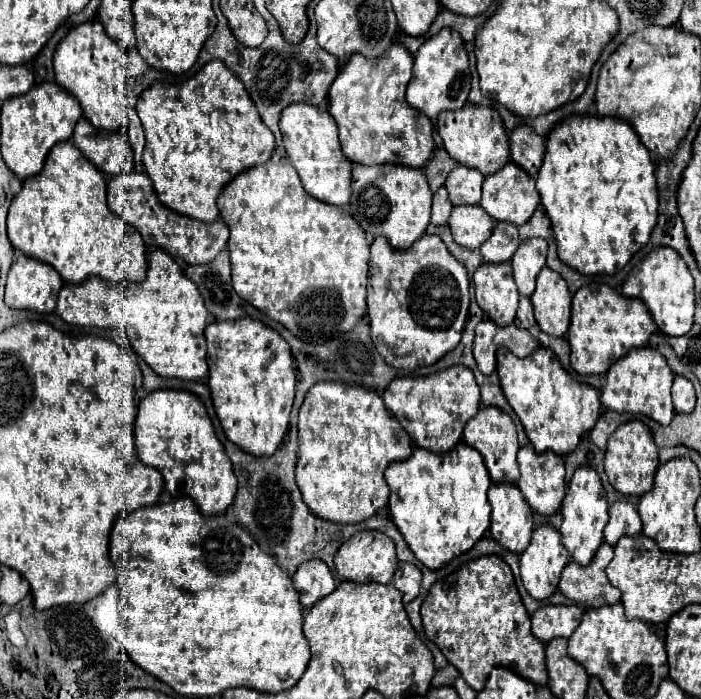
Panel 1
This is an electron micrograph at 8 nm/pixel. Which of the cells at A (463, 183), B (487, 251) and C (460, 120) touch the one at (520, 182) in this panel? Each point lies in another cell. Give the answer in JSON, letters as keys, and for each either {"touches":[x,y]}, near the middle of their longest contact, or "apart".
{"A":{"touches":[481,190]},"B":{"touches":[508,221]},"C":{"touches":[497,171]}}

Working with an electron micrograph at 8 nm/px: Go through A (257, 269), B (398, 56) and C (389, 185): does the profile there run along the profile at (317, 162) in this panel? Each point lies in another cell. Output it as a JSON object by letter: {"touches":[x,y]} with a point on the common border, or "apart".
{"A":{"touches":[310,194]},"B":{"touches":[338,135]},"C":{"touches":[350,185]}}

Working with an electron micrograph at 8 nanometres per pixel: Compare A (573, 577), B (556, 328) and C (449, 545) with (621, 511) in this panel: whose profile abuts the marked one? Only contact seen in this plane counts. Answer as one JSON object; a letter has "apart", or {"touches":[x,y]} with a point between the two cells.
{"A":{"touches":[608,543]},"B":"apart","C":"apart"}

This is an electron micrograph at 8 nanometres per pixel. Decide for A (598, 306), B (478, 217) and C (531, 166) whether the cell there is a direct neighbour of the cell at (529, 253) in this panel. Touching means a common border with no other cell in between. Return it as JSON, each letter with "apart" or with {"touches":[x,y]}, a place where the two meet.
{"A":"apart","B":"apart","C":"apart"}

